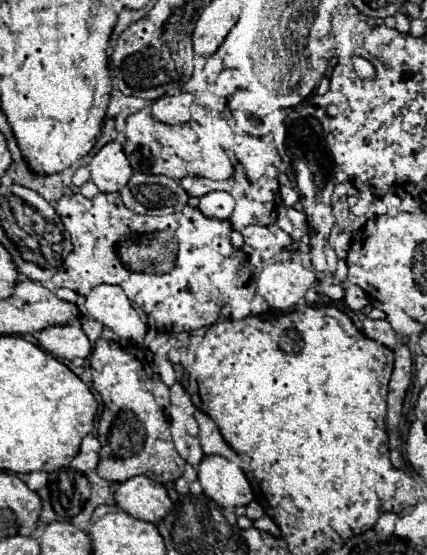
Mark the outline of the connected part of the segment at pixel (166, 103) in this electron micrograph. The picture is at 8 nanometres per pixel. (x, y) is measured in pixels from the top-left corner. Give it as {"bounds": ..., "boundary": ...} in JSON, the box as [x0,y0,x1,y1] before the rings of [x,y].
{"bounds":[150,88,196,124],"boundary":[[[176,88],[176,92],[166,92],[162,98],[158,98],[152,104],[150,114],[162,124],[182,124],[182,122],[188,122],[190,118],[188,110],[194,102],[196,100],[192,94]]]}

